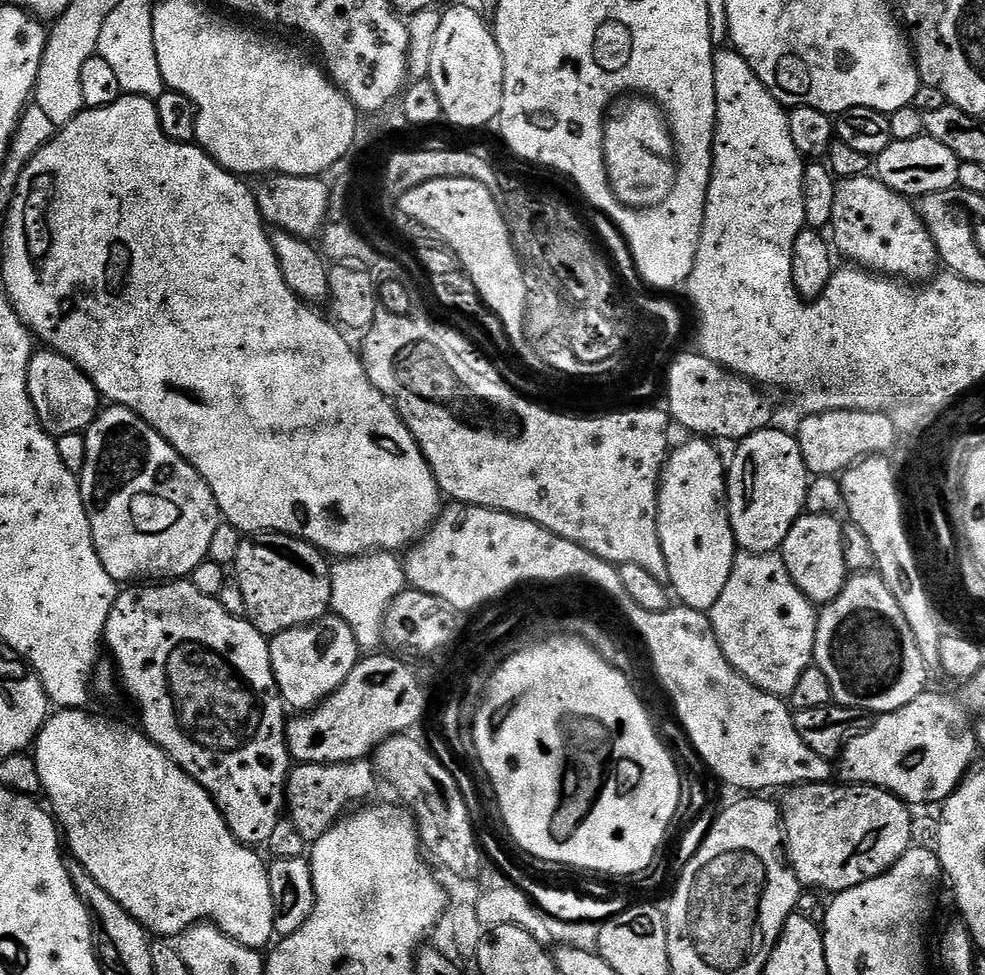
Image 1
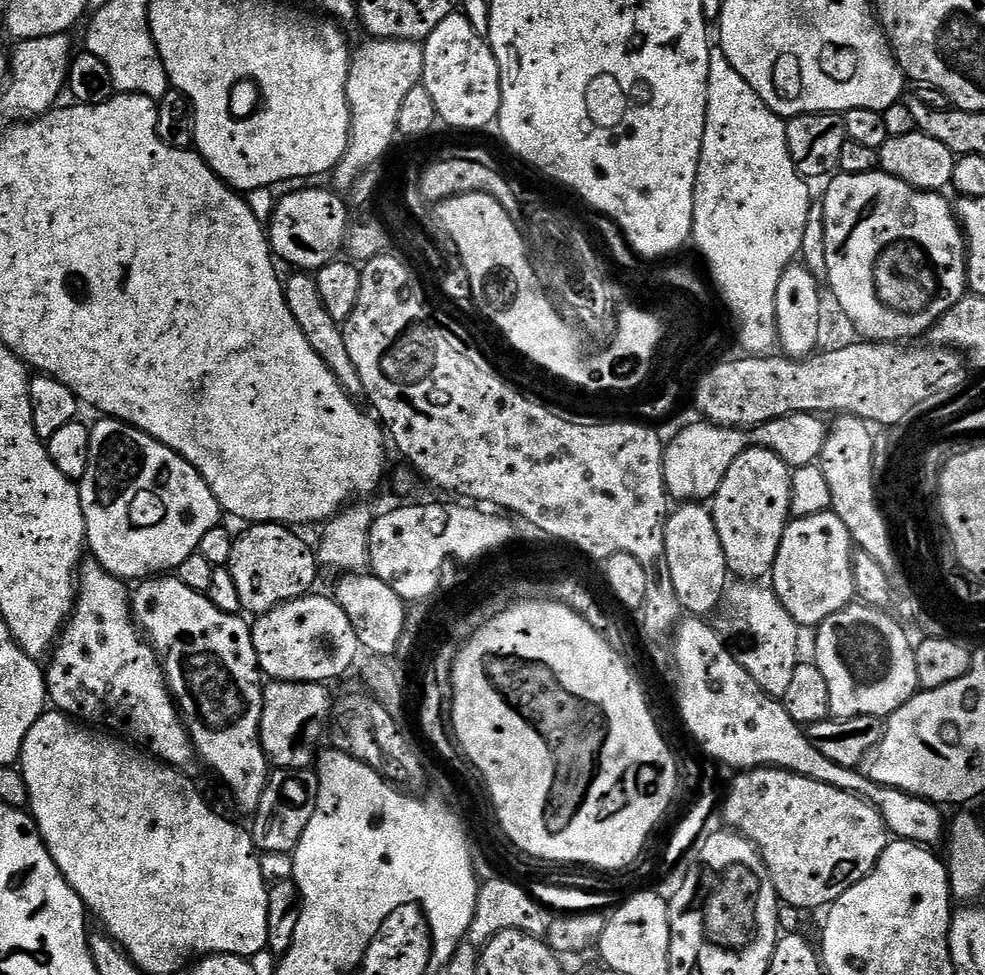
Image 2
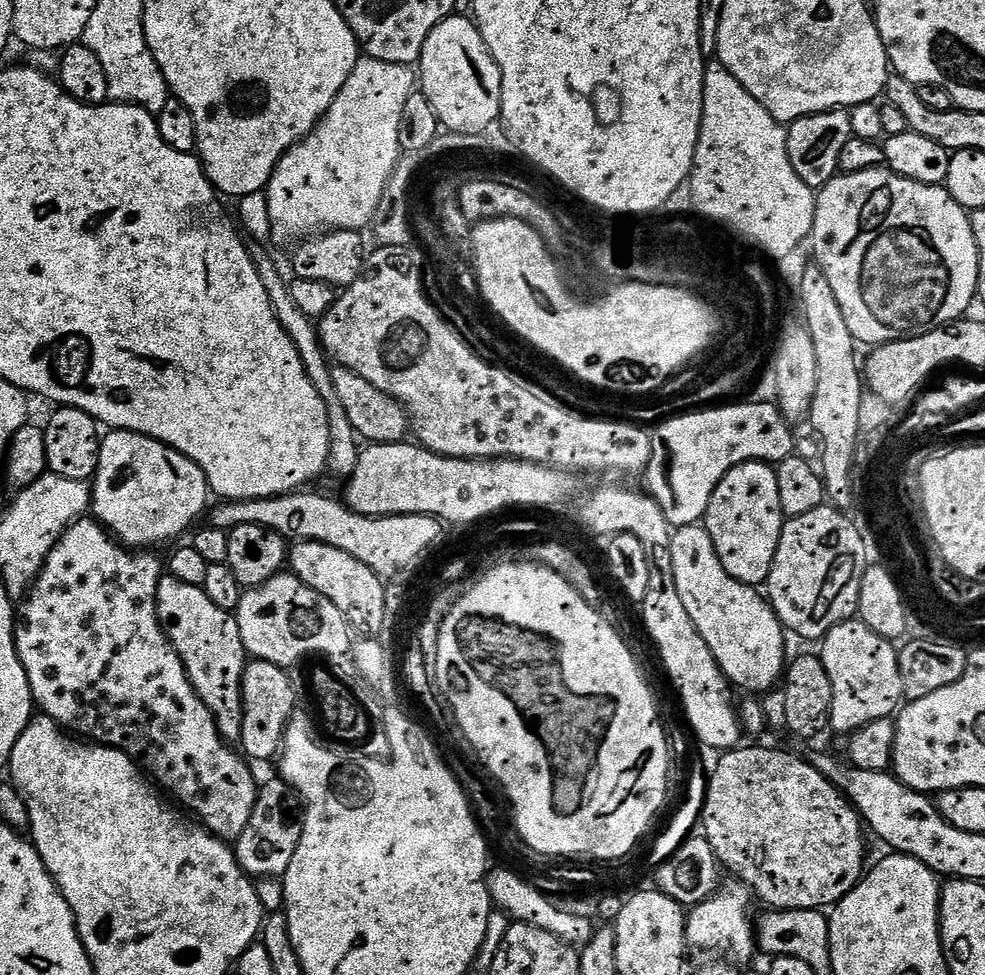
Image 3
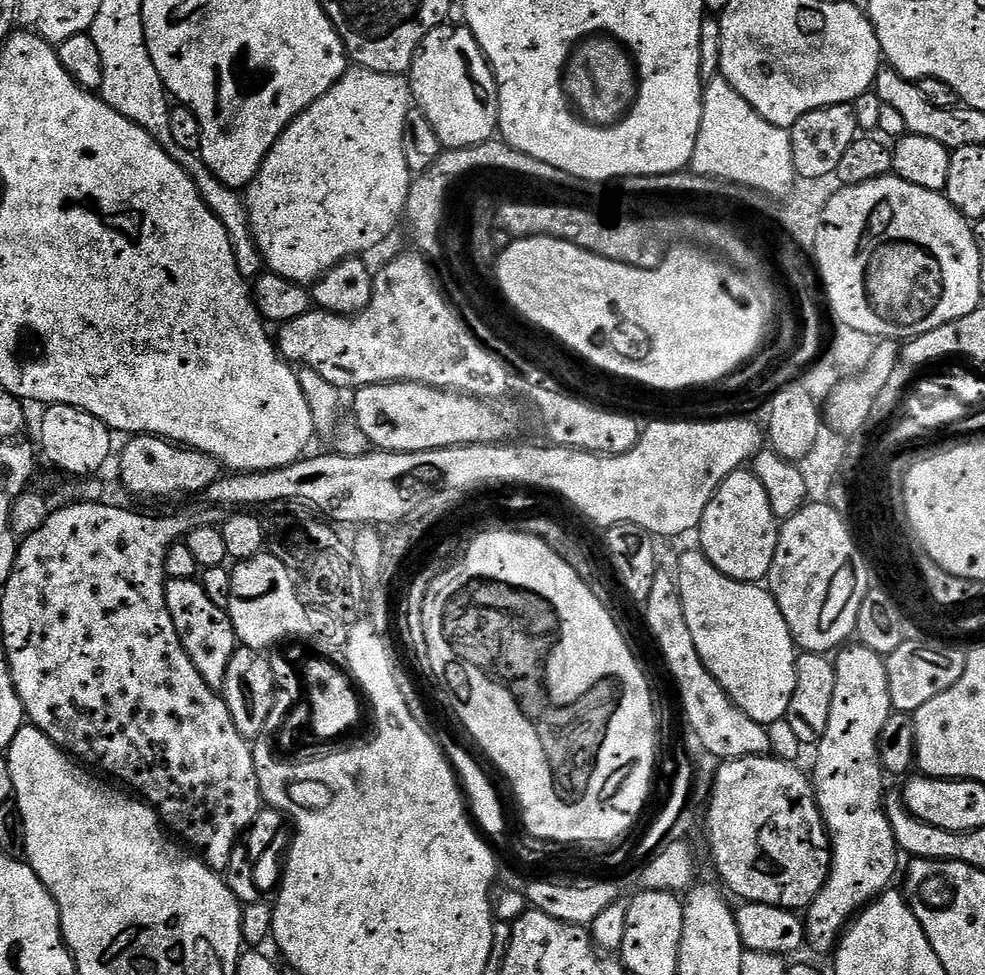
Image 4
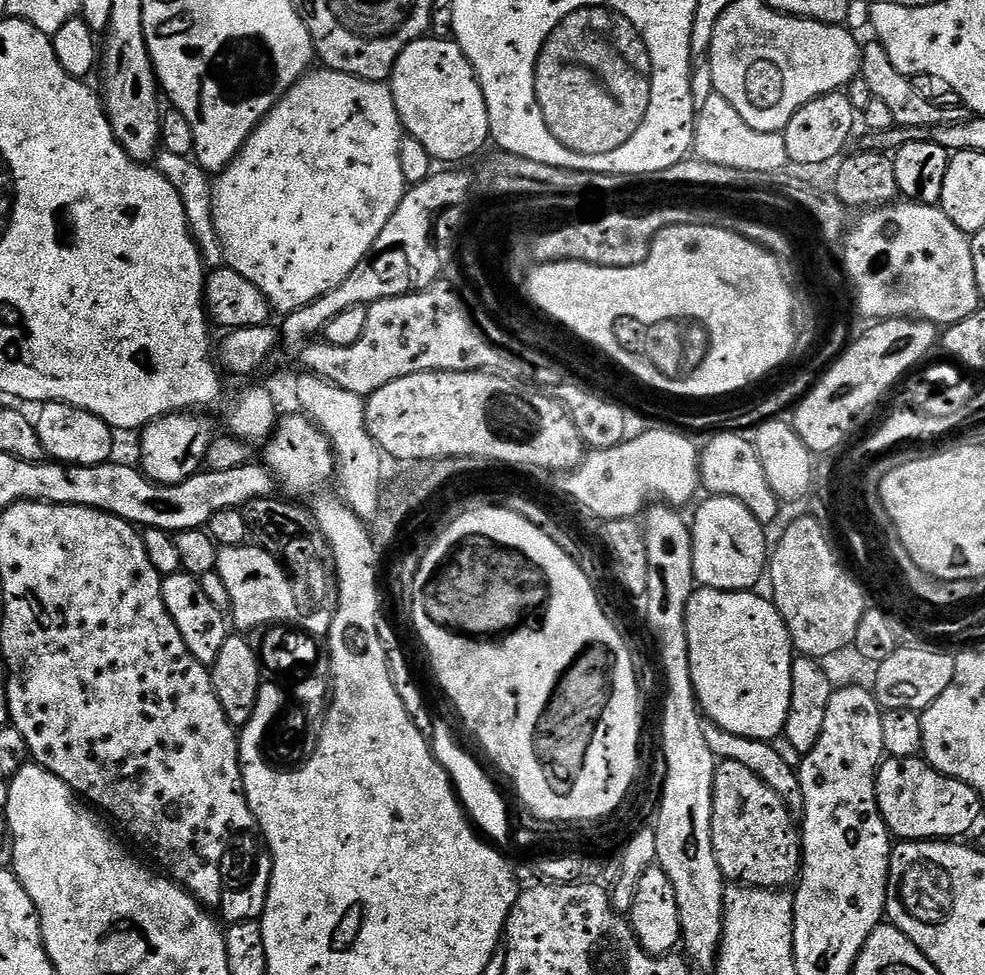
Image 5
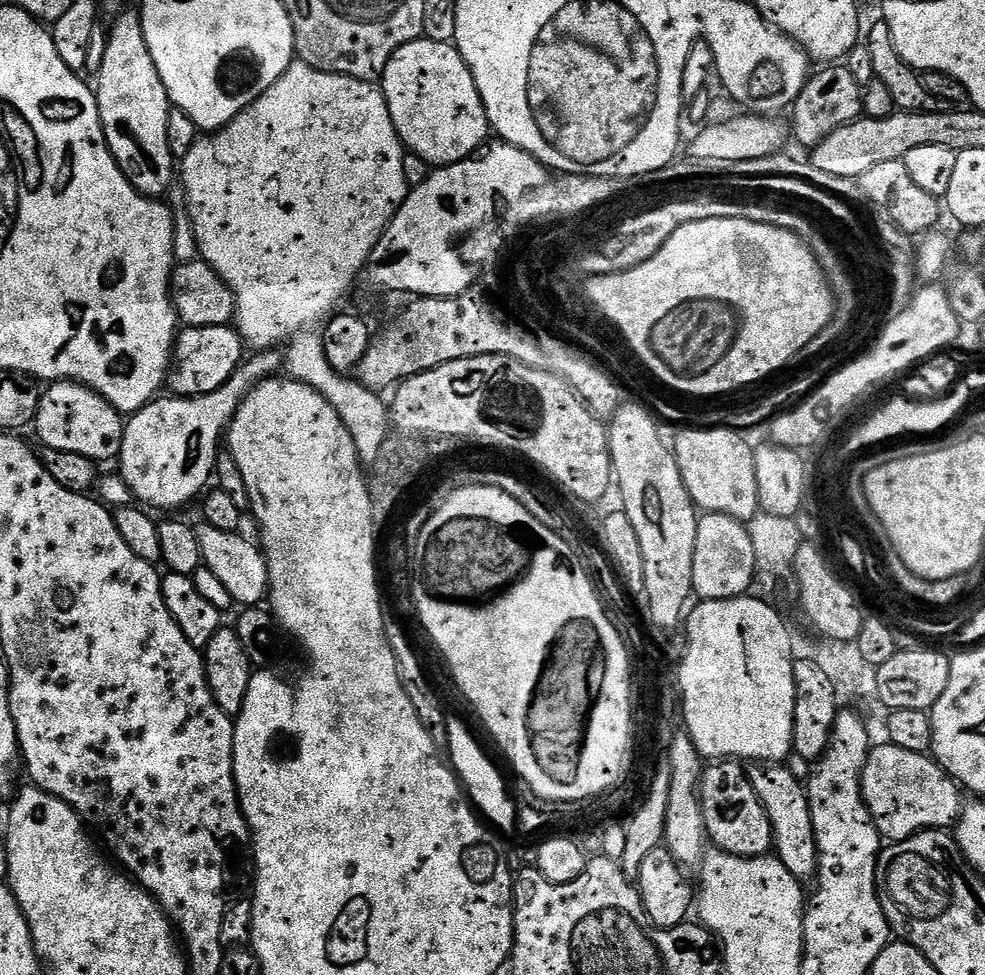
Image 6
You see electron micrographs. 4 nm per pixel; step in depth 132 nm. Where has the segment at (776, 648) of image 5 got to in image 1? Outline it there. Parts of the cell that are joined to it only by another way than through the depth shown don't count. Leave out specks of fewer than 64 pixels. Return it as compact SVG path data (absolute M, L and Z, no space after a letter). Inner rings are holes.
M688 438L685 444L671 449L660 474L660 505L658 506L658 538L662 542L662 554L666 554L667 583L671 591L680 595L679 603L686 608L710 610L718 602L718 594L730 578L738 549L728 513L728 477L726 460L720 457L717 445L708 438Z

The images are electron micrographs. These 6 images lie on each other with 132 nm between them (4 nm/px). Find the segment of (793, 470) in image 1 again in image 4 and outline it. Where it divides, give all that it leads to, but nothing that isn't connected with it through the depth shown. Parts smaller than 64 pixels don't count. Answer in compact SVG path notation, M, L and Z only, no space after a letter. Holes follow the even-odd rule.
M750 470L731 472L710 498L700 519L699 551L722 574L740 584L767 581L780 529L766 490Z

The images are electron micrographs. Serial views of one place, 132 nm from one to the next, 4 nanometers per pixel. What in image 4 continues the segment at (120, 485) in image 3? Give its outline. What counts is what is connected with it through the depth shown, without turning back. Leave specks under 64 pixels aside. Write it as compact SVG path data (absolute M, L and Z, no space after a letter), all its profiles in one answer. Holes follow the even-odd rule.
M147 434L137 435L129 440L132 441L125 446L124 453L120 456L120 480L136 496L145 496L148 500L164 500L167 496L184 496L187 492L204 494L221 475L221 465L205 452L193 452L190 448L177 446L161 437Z

